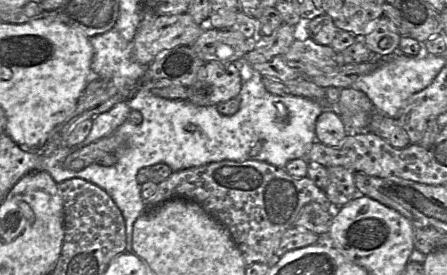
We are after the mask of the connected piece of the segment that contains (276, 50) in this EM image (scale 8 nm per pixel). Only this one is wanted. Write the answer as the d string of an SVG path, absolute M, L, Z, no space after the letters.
M283 24L270 36L259 36L254 47L243 59L250 64L264 63L277 55L283 55L295 41L294 26Z

